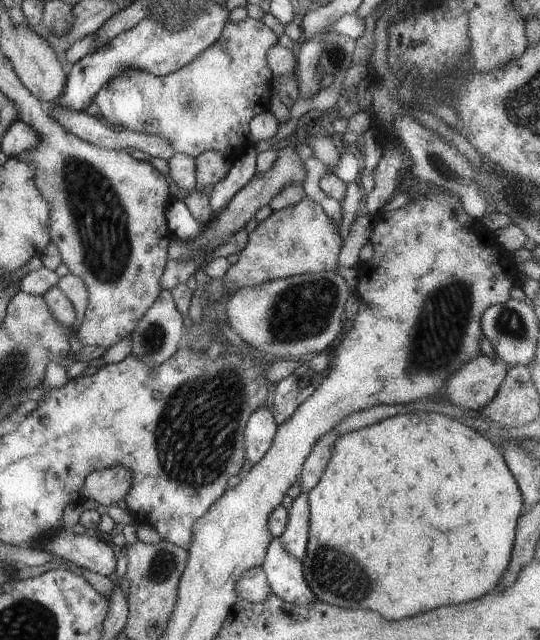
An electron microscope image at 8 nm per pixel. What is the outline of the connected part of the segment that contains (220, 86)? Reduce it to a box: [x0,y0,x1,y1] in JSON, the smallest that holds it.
[92,18,278,165]

